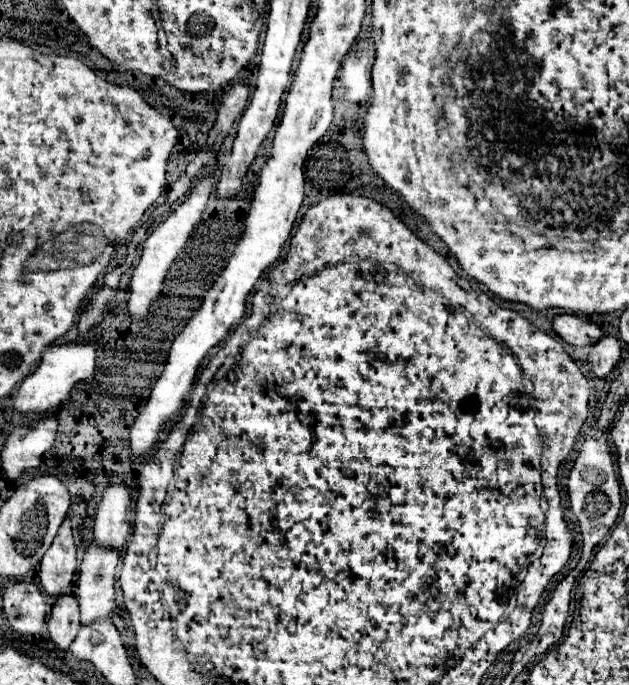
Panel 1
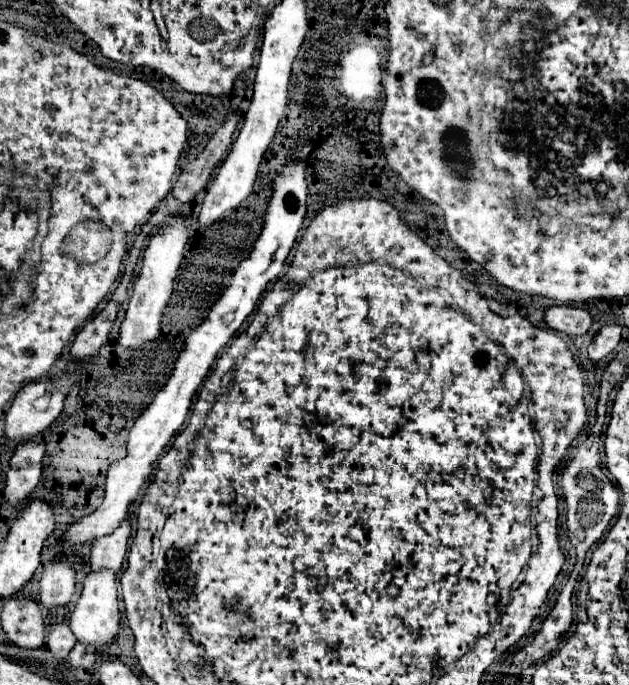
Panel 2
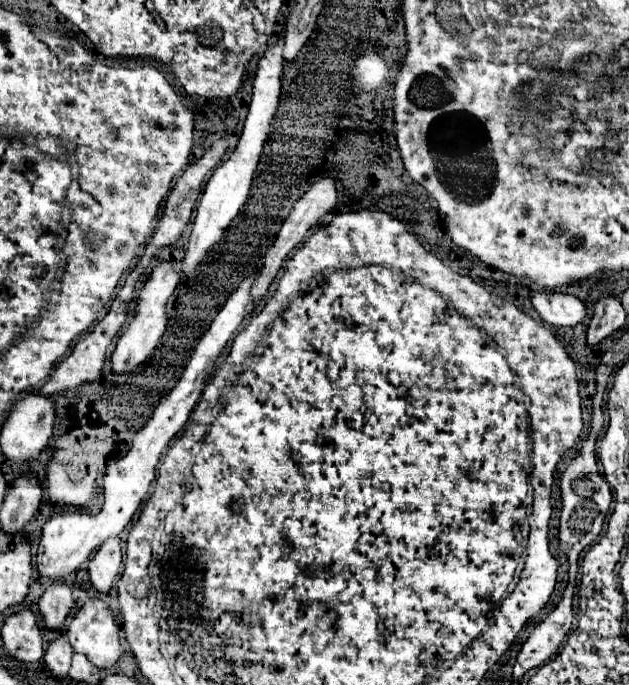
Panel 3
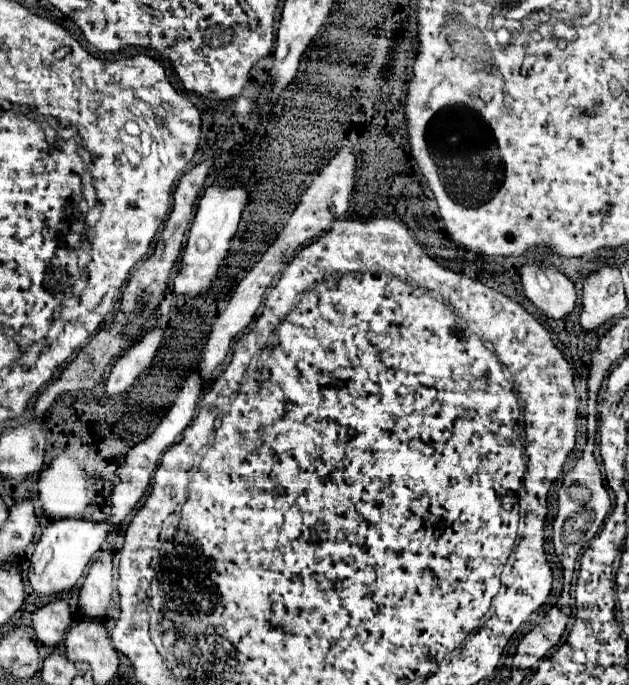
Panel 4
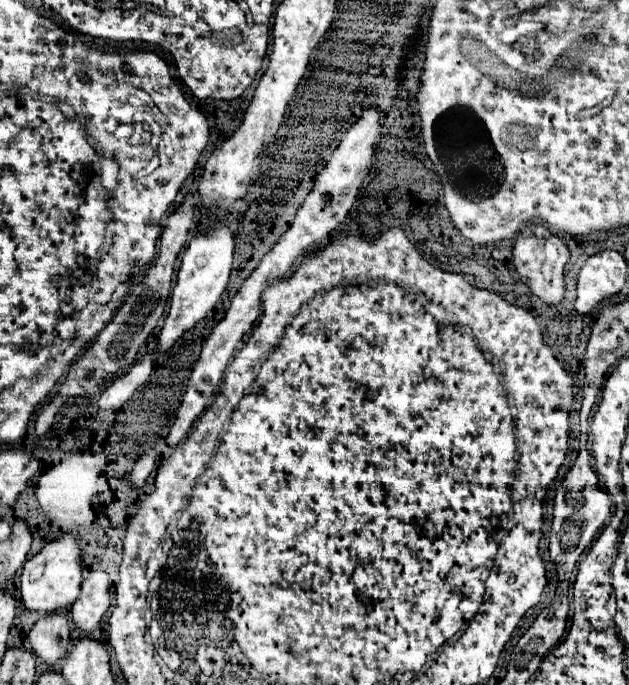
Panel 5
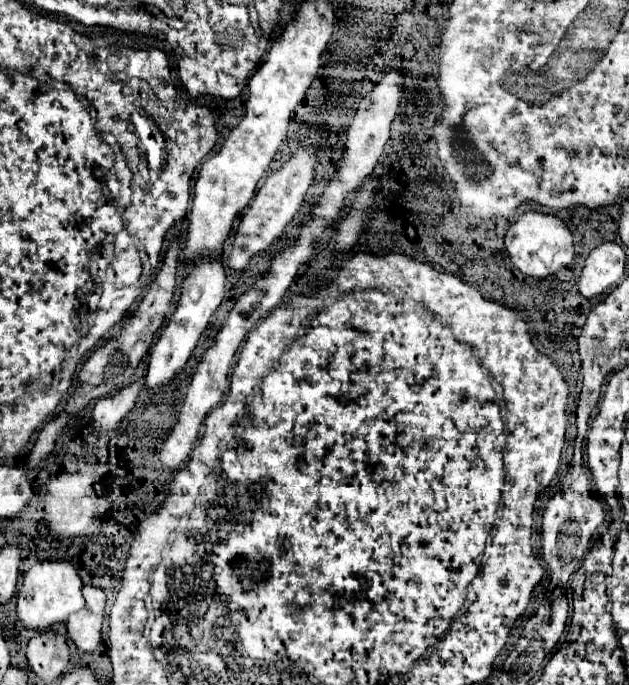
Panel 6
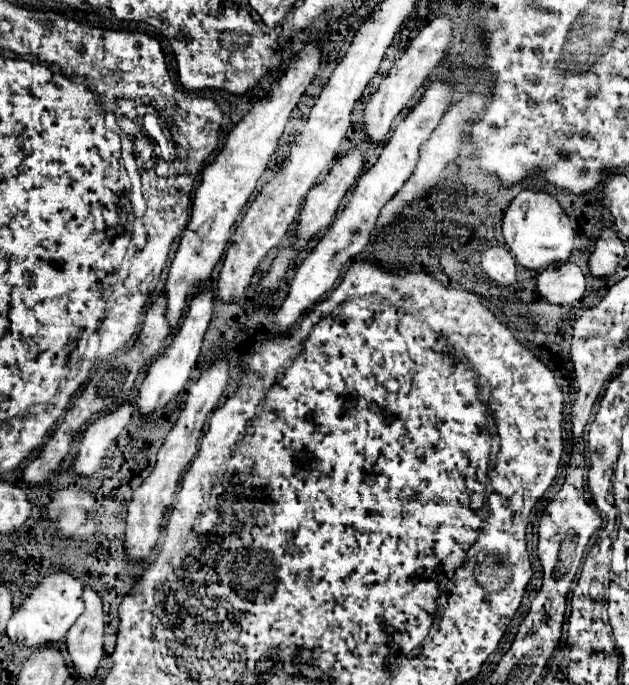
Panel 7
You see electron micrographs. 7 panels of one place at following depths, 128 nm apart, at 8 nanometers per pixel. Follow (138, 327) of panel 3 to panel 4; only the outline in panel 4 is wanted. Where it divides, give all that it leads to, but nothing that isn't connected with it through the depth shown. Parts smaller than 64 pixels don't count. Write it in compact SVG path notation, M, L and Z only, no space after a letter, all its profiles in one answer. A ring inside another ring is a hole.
M154 328L146 332L130 350L126 350L118 362L114 364L108 380L106 380L106 396L116 396L118 392L126 392L134 380L152 364L152 356L156 356L156 348L162 342L162 330Z

